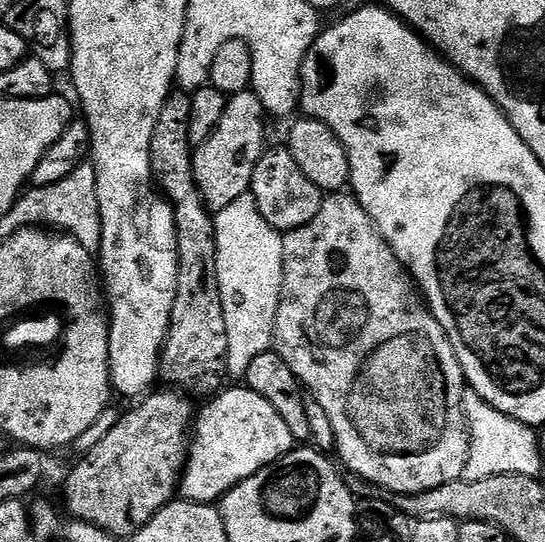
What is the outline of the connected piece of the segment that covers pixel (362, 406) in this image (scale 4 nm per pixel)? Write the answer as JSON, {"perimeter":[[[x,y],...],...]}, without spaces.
{"perimeter":[[[328,194],[317,217],[313,217],[309,225],[301,225],[283,235],[283,292],[275,318],[273,349],[283,358],[285,365],[293,369],[293,373],[309,392],[310,398],[316,399],[321,409],[325,409],[325,414],[333,425],[335,451],[343,458],[342,466],[350,474],[359,476],[371,484],[372,488],[384,487],[391,491],[392,496],[425,493],[429,489],[437,489],[437,485],[463,478],[471,444],[471,436],[467,434],[467,418],[463,415],[463,370],[457,361],[453,345],[447,340],[445,329],[441,329],[441,325],[435,320],[435,315],[427,306],[427,300],[412,279],[411,272],[395,256],[393,249],[380,233],[379,226],[371,220],[369,213],[354,194]]]}

